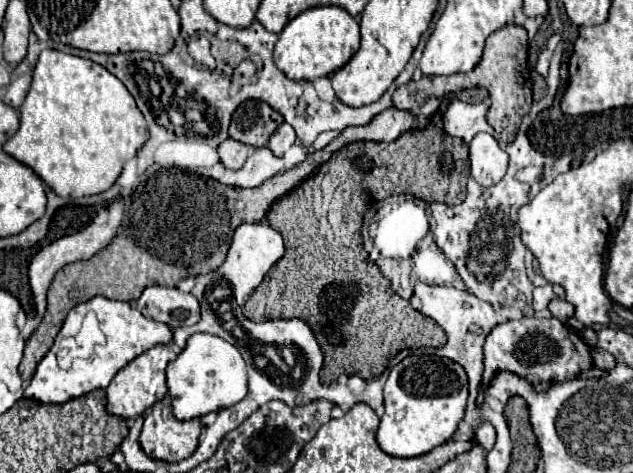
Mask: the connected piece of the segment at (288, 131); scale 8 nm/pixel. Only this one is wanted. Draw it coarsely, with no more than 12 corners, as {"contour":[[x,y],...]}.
{"contour":[[288,123],[278,125],[268,141],[274,155],[284,155],[296,141]]}

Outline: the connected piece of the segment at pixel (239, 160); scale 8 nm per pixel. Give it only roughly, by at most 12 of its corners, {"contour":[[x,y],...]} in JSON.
{"contour":[[236,139],[218,145],[220,161],[228,169],[240,169],[248,147]]}

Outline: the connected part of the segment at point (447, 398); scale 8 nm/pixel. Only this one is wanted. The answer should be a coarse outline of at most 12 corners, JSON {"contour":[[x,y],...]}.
{"contour":[[410,355],[388,375],[378,445],[420,457],[452,439],[466,371]]}

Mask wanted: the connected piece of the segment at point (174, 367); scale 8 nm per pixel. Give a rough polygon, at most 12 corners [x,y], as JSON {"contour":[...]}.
{"contour":[[208,333],[168,363],[174,417],[232,407],[248,391],[246,363]]}

